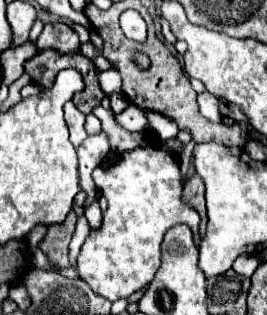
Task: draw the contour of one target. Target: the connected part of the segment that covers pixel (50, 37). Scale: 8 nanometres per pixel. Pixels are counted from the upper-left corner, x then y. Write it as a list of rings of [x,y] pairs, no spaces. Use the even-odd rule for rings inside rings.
[[[49,23],[37,39],[37,49],[57,49],[61,53],[79,51],[79,37],[65,23]]]

